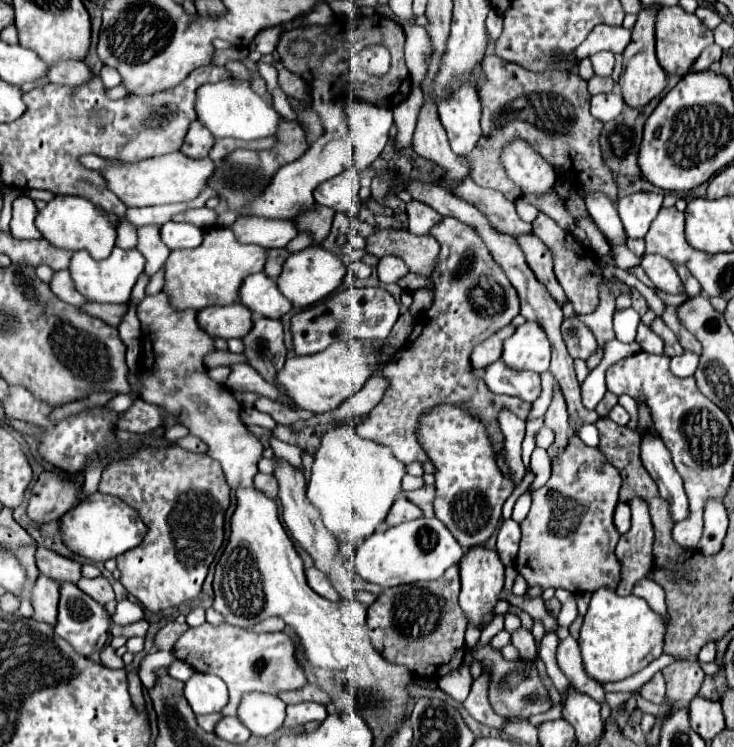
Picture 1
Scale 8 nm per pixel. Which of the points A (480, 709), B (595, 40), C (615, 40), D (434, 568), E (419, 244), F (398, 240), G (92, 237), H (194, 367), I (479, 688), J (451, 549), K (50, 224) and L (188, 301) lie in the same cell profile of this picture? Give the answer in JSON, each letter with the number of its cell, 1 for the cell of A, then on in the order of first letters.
{"A":1,"B":2,"C":2,"D":3,"E":4,"F":4,"G":5,"H":6,"I":1,"J":3,"K":5,"L":7}

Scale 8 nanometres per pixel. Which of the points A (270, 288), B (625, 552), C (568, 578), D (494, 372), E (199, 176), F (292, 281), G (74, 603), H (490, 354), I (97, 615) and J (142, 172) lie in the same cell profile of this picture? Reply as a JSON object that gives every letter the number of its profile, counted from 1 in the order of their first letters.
{"A":1,"B":2,"C":3,"D":4,"E":5,"F":6,"G":7,"H":8,"I":7,"J":5}

